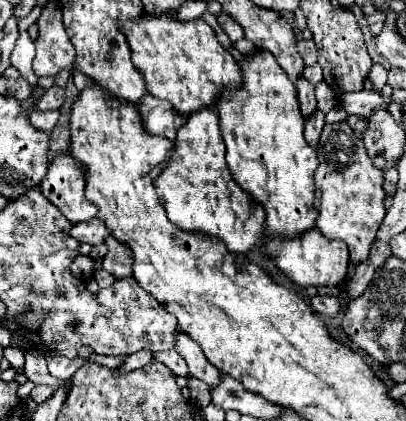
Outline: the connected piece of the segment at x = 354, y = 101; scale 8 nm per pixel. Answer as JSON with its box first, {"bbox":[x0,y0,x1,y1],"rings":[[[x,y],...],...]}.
{"bbox":[341,89,387,119],"rings":[[[369,89],[347,93],[341,99],[341,107],[347,111],[347,115],[359,115],[363,119],[367,119],[369,113],[371,113],[371,109],[377,107],[377,105],[385,107],[387,101],[383,99],[383,95],[379,95],[375,91],[369,91]]]}

